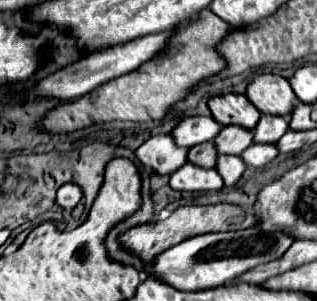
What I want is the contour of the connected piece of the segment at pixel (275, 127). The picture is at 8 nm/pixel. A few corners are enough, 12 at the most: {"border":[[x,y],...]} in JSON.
{"border":[[261,114],[253,128],[255,142],[275,144],[289,124],[283,116]]}

